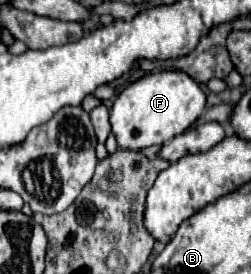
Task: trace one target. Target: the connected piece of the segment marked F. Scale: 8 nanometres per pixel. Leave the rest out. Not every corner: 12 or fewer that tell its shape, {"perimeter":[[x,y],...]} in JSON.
{"perimeter":[[179,70],[141,76],[111,106],[123,150],[161,146],[205,110]]}

